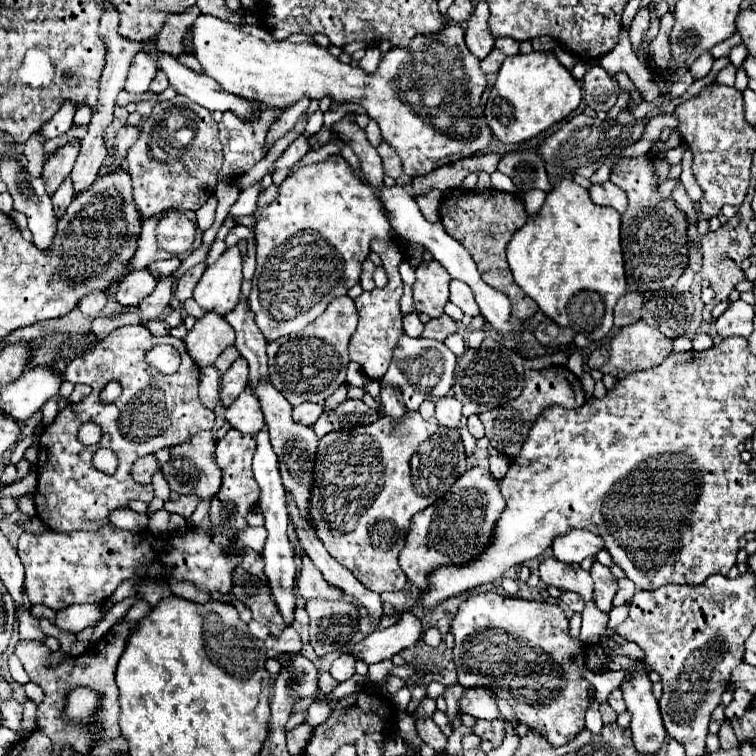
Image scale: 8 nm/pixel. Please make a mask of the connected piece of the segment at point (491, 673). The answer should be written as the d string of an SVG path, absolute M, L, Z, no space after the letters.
M490 591L474 593L458 607L450 623L450 633L456 639L452 651L458 669L458 683L462 687L482 685L484 681L498 697L512 703L520 723L540 731L552 745L564 745L584 729L590 683L584 681L580 673L586 669L586 645L580 639L570 639L568 619L558 605L504 597Z

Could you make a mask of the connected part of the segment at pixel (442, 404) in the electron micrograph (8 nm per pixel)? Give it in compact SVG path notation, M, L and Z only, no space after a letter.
M442 397L436 401L436 419L444 427L458 427L462 417L462 403L454 397Z

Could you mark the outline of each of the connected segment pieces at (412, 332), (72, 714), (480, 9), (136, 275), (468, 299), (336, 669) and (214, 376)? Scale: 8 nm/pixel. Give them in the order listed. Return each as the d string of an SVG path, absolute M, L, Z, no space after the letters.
M412 313L412 315L406 315L404 317L404 333L408 337L420 337L422 335L422 329L424 329L424 325L420 323L418 313Z
M78 687L68 695L68 703L64 709L64 715L68 719L92 719L98 707L98 693L86 689L86 687Z
M476 3L472 17L466 23L466 47L478 59L484 59L494 49L494 35L490 33L486 19L490 17L486 3Z
M142 269L142 271L134 271L132 275L128 275L118 293L114 295L116 301L124 307L136 307L144 297L148 297L156 287L156 279L150 271Z
M452 279L450 281L450 301L454 305L458 305L470 317L480 315L480 309L478 309L478 305L474 301L472 289L464 281L458 281L458 279Z
M343 653L336 661L334 661L334 663L332 663L330 675L332 675L338 683L348 681L348 679L356 673L355 664L356 661L350 654Z
M206 367L200 373L200 399L206 407L214 409L218 401L218 389L220 389L220 375L214 367Z

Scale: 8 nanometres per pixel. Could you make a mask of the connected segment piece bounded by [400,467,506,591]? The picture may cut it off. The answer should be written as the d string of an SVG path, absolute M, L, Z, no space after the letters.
M484 467L466 471L446 495L412 517L408 539L400 553L400 567L408 581L420 591L426 591L430 587L428 577L434 569L440 569L442 565L466 565L470 557L478 557L478 553L486 549L490 537L494 537L494 525L504 509L506 499L500 493L500 483L490 471Z

